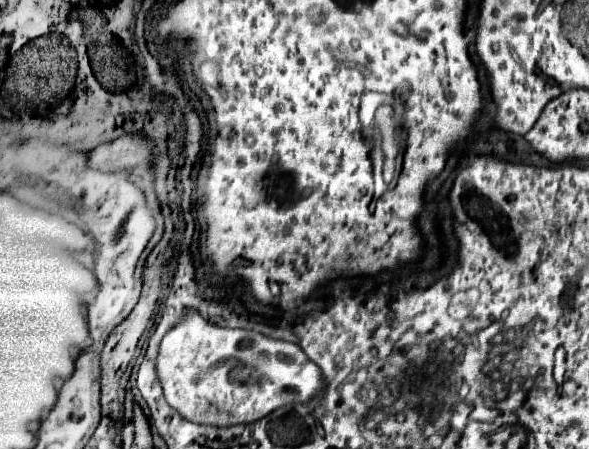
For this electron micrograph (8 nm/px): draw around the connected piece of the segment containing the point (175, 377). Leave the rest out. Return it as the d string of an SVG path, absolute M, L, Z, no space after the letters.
M193 309L185 311L183 319L163 337L157 357L157 375L163 385L165 399L173 409L177 409L185 419L193 423L217 427L253 423L281 405L293 401L297 403L309 401L311 395L315 395L319 387L323 387L319 367L303 353L299 345L271 339L257 331L225 329L219 325L211 325Z

